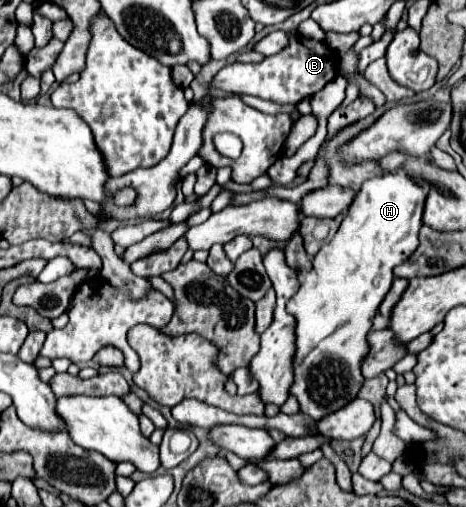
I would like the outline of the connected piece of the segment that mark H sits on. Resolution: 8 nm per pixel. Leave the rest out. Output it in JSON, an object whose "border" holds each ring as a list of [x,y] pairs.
{"border":[[[389,171],[381,177],[373,177],[361,185],[357,197],[349,205],[343,223],[339,225],[335,237],[329,245],[313,259],[313,269],[301,277],[301,287],[297,295],[287,303],[287,311],[297,319],[297,351],[295,351],[295,383],[289,389],[297,397],[301,411],[311,415],[315,421],[331,411],[337,411],[349,403],[361,389],[361,359],[367,355],[367,331],[371,329],[371,317],[377,305],[383,301],[385,293],[393,281],[393,269],[401,265],[417,249],[421,215],[425,205],[427,189],[423,189],[405,171]]]}

